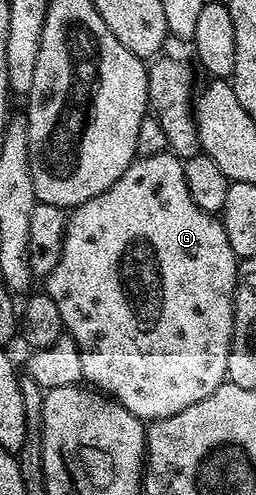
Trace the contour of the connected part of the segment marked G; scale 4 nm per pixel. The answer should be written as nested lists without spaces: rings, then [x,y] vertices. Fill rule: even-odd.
[[[172,153],[142,155],[115,185],[68,212],[59,265],[47,277],[47,294],[59,308],[65,331],[79,345],[85,379],[142,421],[166,419],[226,382],[238,266],[220,218],[191,201],[184,162]]]

